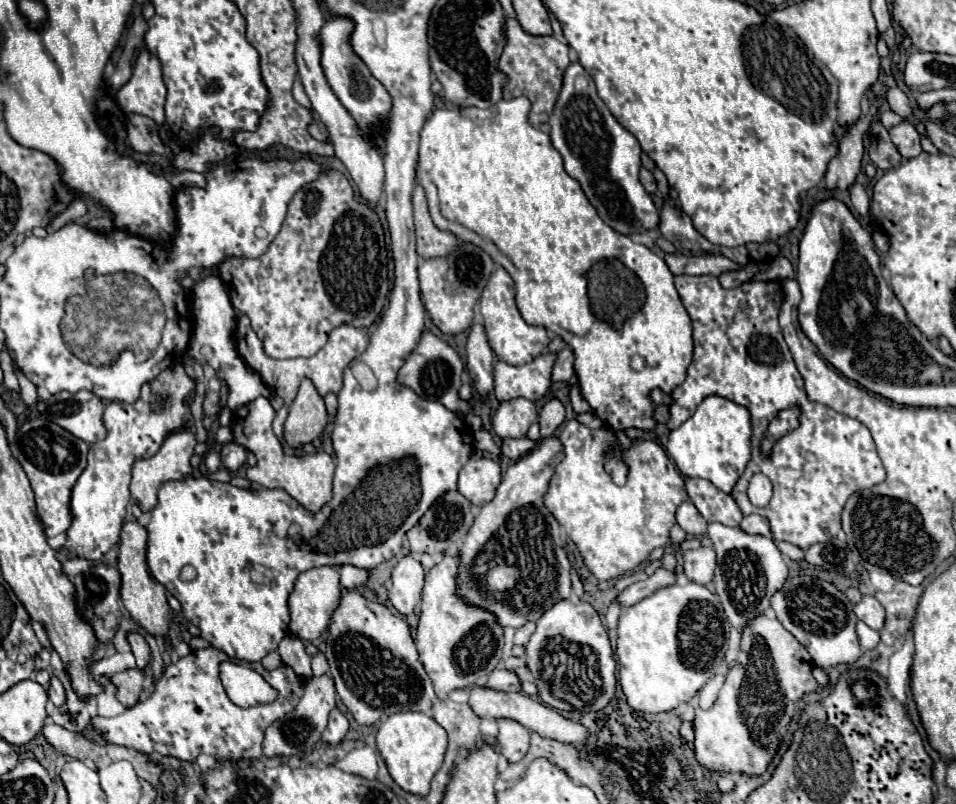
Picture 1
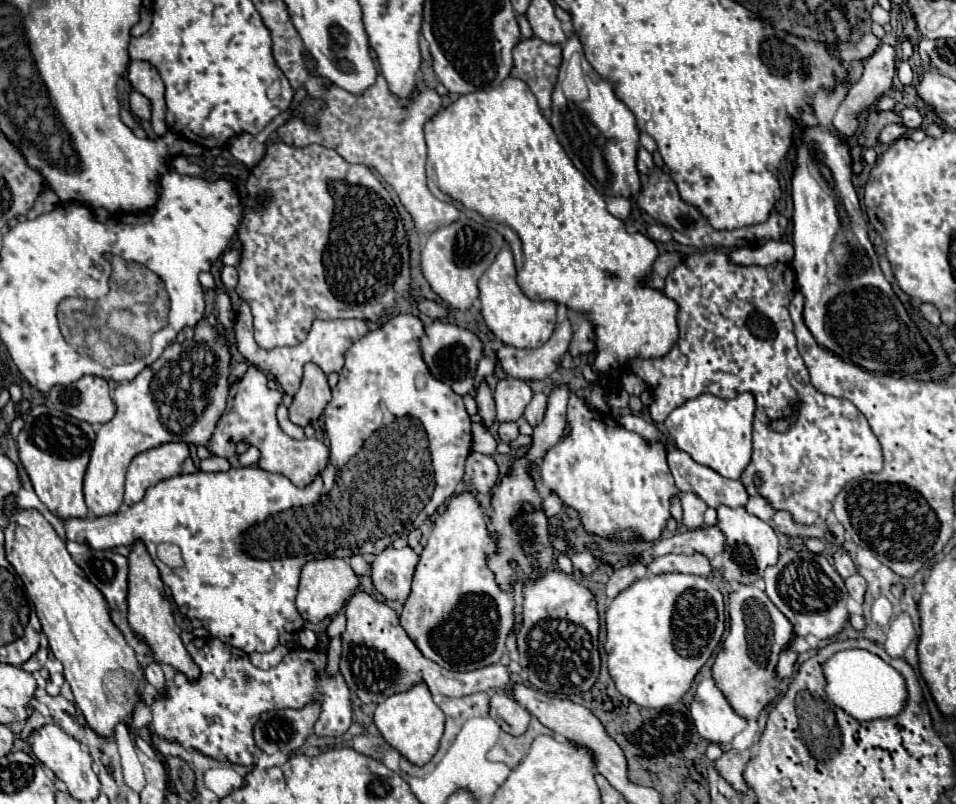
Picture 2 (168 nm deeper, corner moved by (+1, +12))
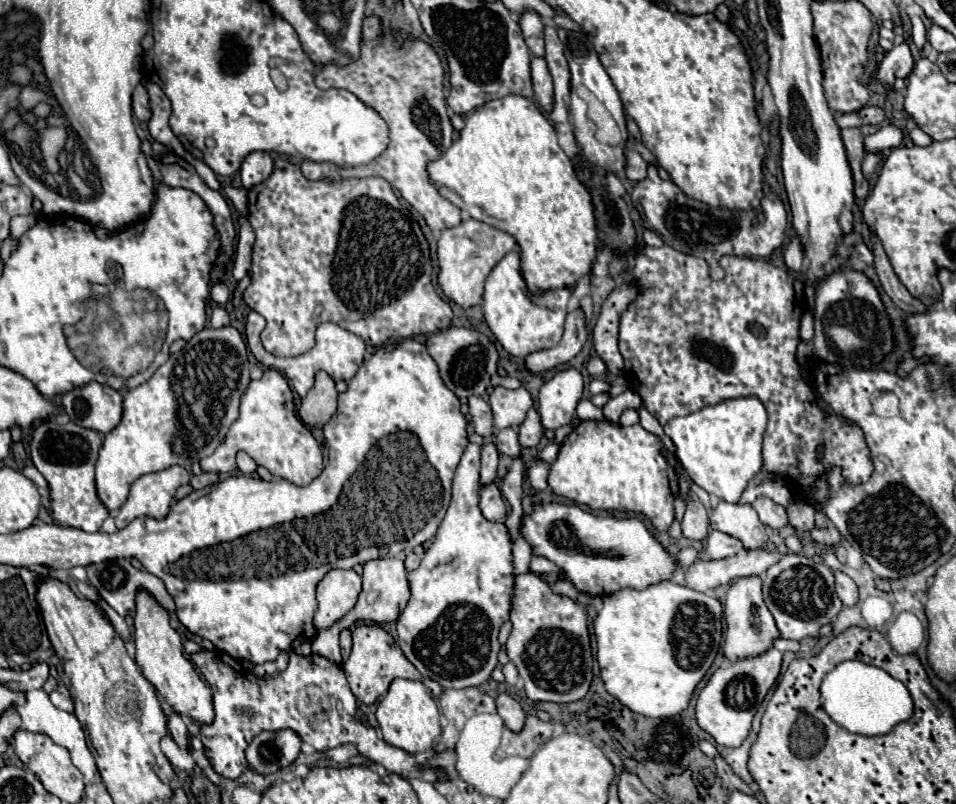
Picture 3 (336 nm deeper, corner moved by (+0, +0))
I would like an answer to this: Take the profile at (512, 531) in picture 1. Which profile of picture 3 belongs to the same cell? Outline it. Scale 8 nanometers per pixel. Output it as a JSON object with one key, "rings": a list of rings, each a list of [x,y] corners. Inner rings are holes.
{"rings":[[[576,367],[558,369],[540,389],[540,407],[544,429],[558,429],[574,419],[578,401],[582,399],[584,377]]]}

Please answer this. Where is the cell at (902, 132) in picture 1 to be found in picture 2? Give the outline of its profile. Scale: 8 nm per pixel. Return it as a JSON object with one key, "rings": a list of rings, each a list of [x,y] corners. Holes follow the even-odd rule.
{"rings":[[[887,125],[883,131],[881,131],[881,141],[885,143],[885,145],[889,145],[889,143],[893,143],[893,141],[897,141],[899,137],[903,137],[903,135],[907,135],[909,133],[909,129],[905,127],[905,125]]]}

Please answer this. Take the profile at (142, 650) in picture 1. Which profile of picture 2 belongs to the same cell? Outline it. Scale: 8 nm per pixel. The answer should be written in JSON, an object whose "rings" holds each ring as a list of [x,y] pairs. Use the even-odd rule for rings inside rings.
{"rings":[[[151,659],[151,661],[143,667],[143,673],[145,673],[145,679],[147,679],[159,693],[165,691],[165,677],[163,677],[161,665],[159,665],[155,659]]]}

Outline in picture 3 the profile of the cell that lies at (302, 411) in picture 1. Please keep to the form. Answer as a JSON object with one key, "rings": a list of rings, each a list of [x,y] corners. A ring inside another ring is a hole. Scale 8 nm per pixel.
{"rings":[[[318,371],[314,387],[308,391],[298,411],[300,419],[310,427],[324,427],[336,413],[336,399],[338,391],[334,379],[326,371]]]}

